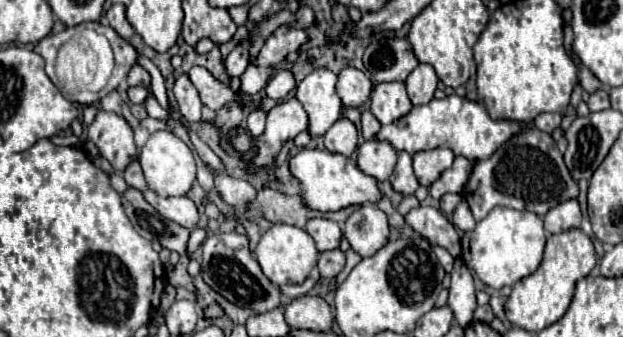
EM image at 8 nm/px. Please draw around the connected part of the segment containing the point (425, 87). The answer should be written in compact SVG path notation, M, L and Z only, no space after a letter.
M420 64L406 80L406 88L412 104L414 106L428 104L434 98L436 84L438 84L438 76L434 68L430 64Z

